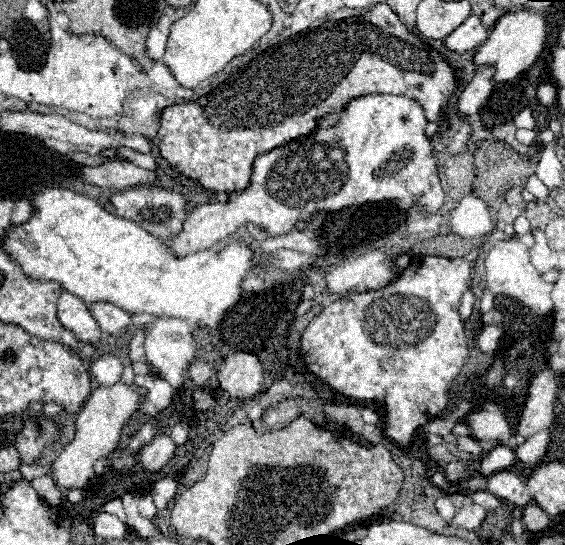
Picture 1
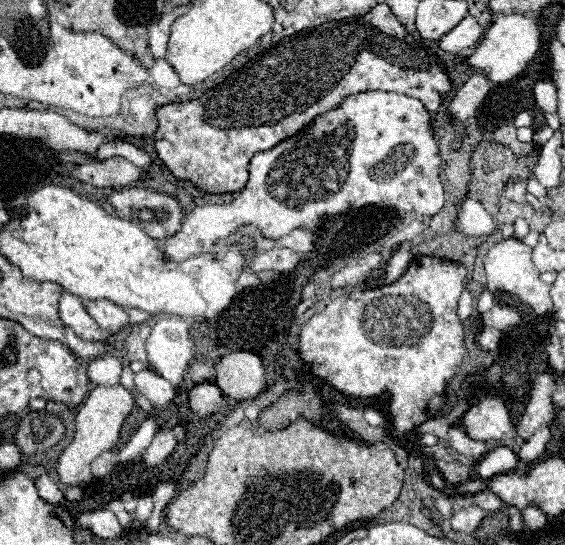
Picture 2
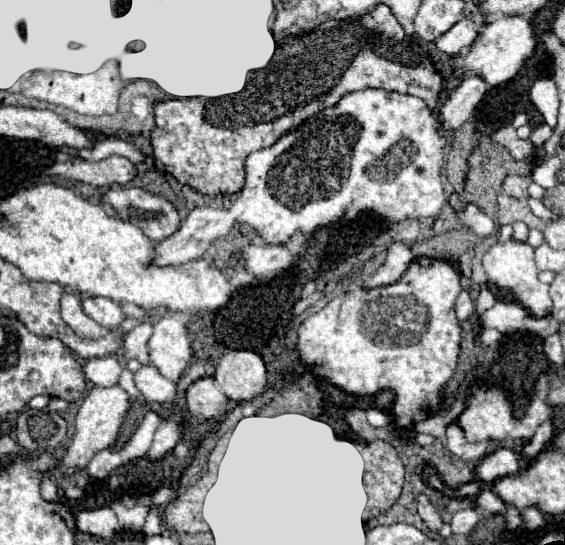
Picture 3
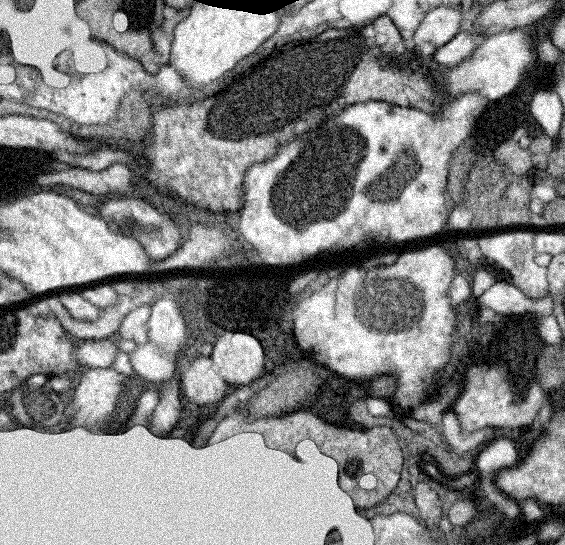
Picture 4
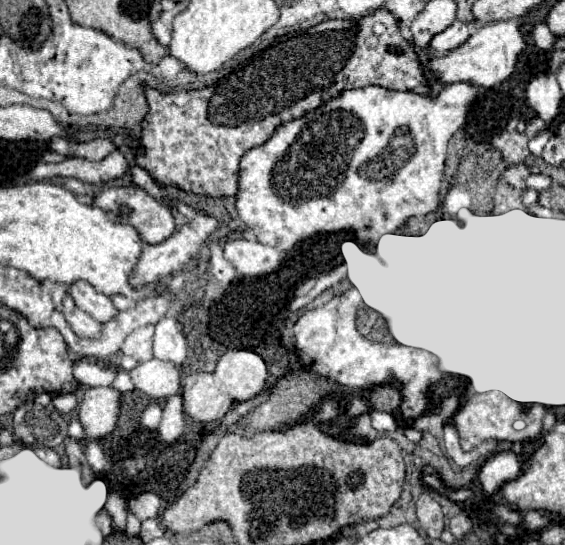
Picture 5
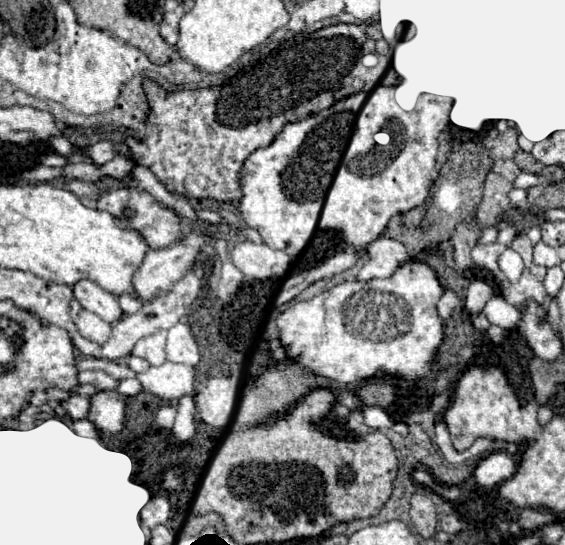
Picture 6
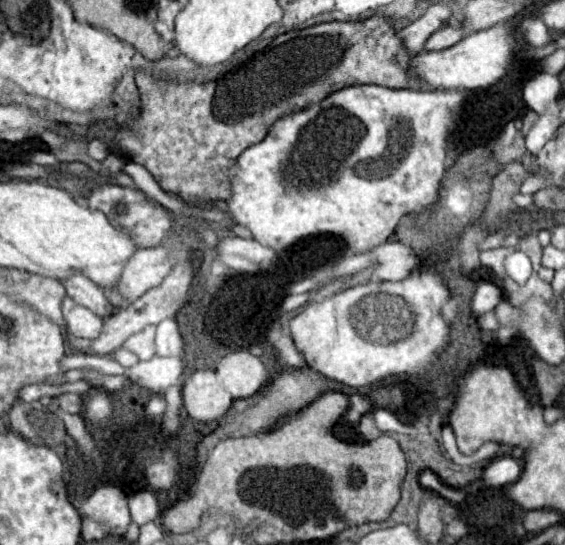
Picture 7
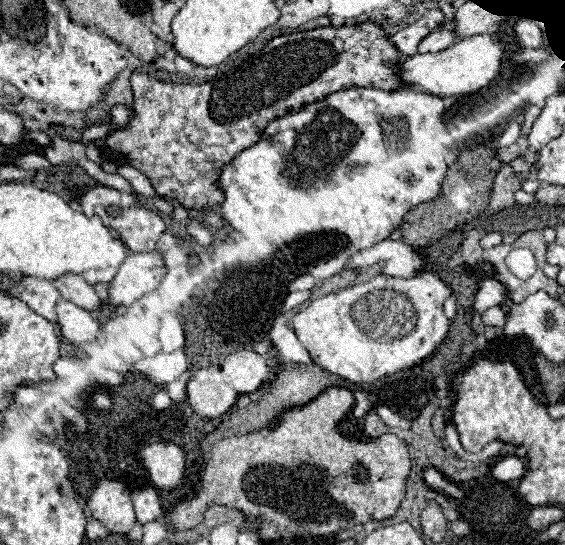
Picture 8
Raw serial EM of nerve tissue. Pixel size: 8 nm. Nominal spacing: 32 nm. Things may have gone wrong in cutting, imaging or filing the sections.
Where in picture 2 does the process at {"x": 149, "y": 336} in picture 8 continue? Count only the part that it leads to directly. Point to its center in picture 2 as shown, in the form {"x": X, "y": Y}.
{"x": 136, "y": 345}

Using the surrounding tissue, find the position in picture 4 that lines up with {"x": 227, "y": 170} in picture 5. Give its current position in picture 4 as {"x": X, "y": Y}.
{"x": 229, "y": 184}

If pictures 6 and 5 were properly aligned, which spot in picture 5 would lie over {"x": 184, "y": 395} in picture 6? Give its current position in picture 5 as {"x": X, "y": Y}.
{"x": 171, "y": 390}

